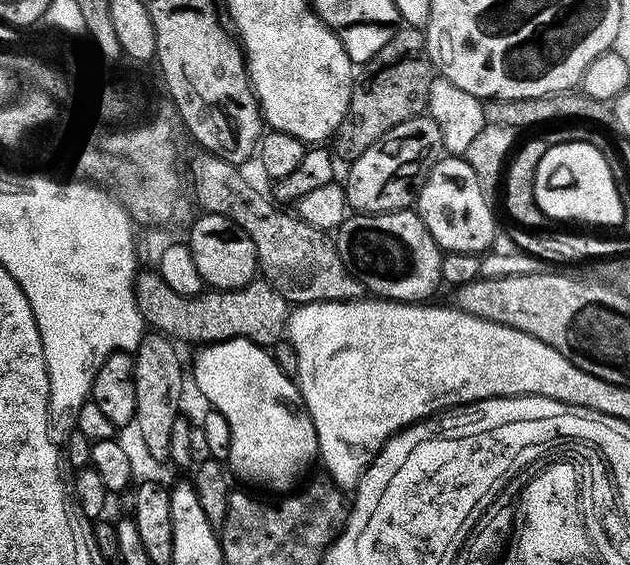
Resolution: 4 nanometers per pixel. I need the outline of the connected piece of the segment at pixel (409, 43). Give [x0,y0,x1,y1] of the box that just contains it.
[331,26,435,163]

